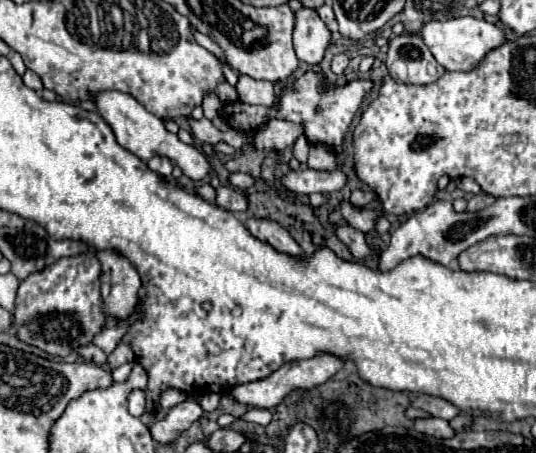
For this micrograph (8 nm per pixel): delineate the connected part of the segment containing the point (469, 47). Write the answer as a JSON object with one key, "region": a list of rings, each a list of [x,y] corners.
{"region":[[[457,17],[449,21],[429,21],[421,29],[421,37],[437,63],[445,67],[447,71],[473,71],[483,61],[483,55],[487,51],[493,51],[495,47],[501,47],[505,43],[505,33],[485,19],[475,17]]]}

